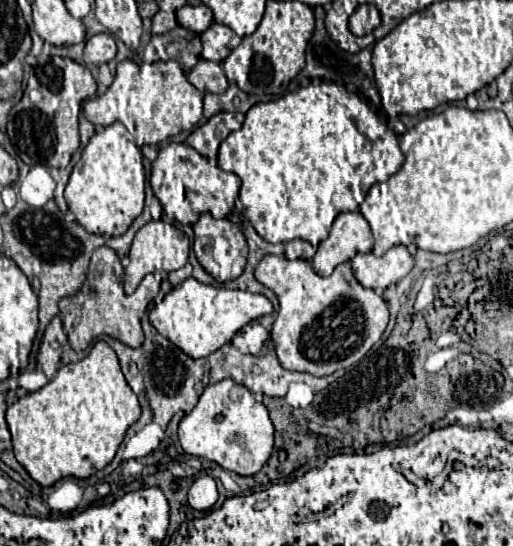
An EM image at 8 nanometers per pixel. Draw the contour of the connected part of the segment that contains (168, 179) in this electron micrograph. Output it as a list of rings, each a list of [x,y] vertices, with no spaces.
[[[170,143],[158,151],[158,159],[152,163],[150,185],[170,219],[182,225],[194,225],[204,211],[212,213],[216,219],[224,219],[238,197],[240,179],[234,173],[226,173],[220,167],[210,165],[196,149],[184,143]]]

